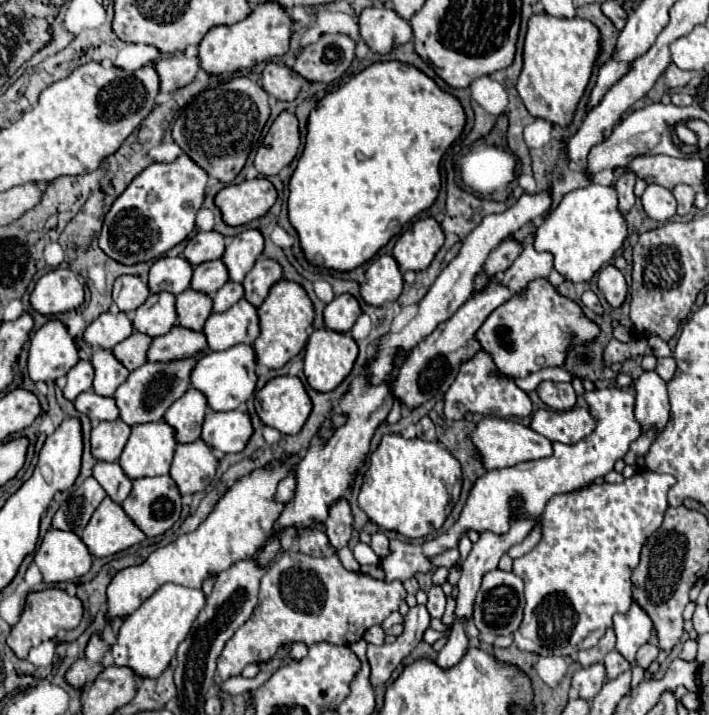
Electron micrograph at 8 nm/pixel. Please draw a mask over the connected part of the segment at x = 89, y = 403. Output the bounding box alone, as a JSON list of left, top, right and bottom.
[75,391,119,421]

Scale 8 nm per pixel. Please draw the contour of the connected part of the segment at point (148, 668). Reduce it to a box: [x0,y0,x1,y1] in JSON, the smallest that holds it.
[111,583,205,679]

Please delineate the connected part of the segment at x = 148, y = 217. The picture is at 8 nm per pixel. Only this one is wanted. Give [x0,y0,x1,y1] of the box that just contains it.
[99,153,207,265]

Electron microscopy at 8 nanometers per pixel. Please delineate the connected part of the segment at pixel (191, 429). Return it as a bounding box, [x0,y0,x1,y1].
[165,389,207,443]

